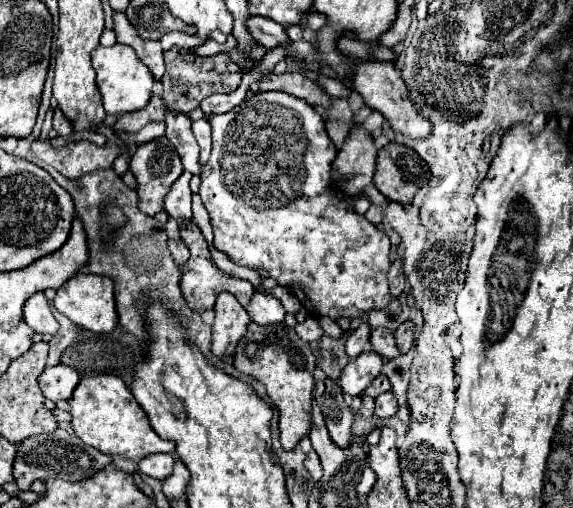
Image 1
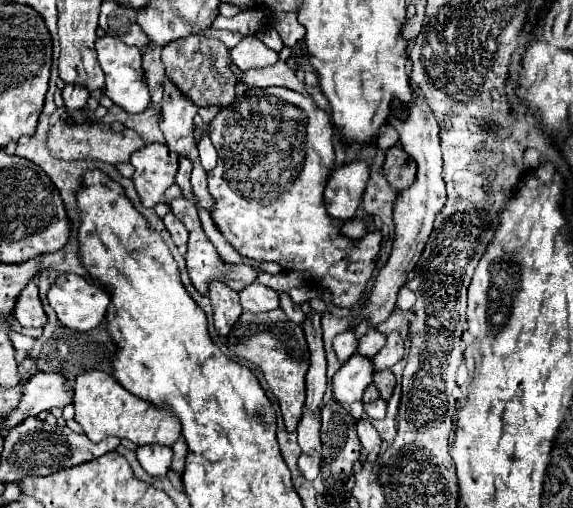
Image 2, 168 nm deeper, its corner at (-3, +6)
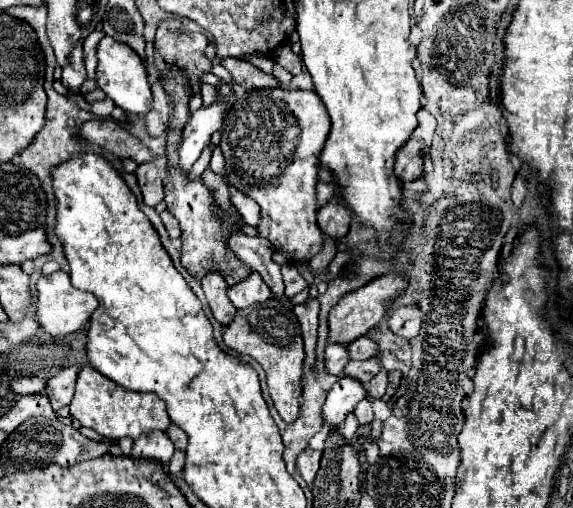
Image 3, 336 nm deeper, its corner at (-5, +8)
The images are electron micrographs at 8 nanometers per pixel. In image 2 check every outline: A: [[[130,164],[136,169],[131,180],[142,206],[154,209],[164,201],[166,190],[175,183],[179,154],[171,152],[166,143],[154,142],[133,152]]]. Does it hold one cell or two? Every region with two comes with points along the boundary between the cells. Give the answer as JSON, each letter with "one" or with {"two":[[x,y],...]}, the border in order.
{"A":"one"}

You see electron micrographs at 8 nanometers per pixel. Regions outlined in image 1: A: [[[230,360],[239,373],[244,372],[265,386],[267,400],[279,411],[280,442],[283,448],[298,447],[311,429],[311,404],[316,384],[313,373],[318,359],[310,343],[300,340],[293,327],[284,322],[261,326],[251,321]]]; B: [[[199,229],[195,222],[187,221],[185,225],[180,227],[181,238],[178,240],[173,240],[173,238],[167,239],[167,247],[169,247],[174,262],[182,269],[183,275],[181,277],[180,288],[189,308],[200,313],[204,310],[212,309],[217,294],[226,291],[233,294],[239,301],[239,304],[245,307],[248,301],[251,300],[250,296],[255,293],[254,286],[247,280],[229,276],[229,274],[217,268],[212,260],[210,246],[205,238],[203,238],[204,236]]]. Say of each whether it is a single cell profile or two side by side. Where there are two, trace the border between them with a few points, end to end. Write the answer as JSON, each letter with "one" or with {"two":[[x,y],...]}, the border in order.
{"A":"one","B":{"two":[[181,238],[189,253],[182,267]]}}

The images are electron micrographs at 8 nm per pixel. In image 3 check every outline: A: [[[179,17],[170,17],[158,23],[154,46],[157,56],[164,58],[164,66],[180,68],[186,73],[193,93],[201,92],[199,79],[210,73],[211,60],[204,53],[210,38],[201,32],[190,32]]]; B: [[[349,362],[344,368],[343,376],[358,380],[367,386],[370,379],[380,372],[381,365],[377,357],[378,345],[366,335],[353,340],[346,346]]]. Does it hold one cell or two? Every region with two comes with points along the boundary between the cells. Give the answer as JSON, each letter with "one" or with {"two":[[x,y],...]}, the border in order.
{"A":"one","B":{"two":[[376,357],[362,359],[349,360]]}}

